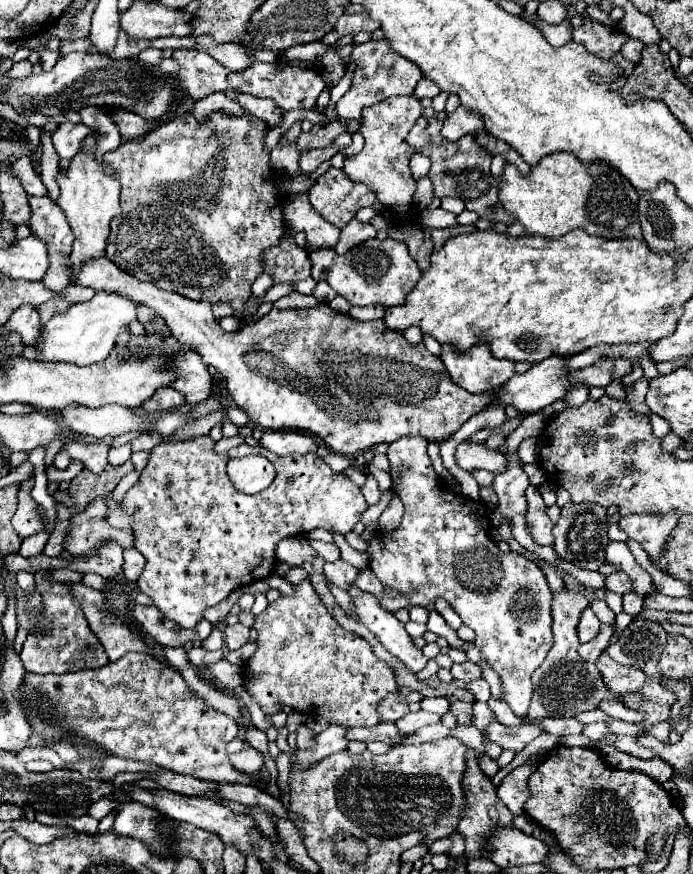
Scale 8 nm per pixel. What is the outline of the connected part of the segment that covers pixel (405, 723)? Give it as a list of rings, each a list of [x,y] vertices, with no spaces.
[[[418,710],[418,712],[410,712],[406,714],[404,718],[400,718],[396,722],[398,730],[404,732],[404,734],[412,734],[416,730],[420,730],[422,726],[428,726],[428,724],[436,724],[440,722],[440,716],[438,714],[432,714],[432,712],[426,712],[426,710]]]

